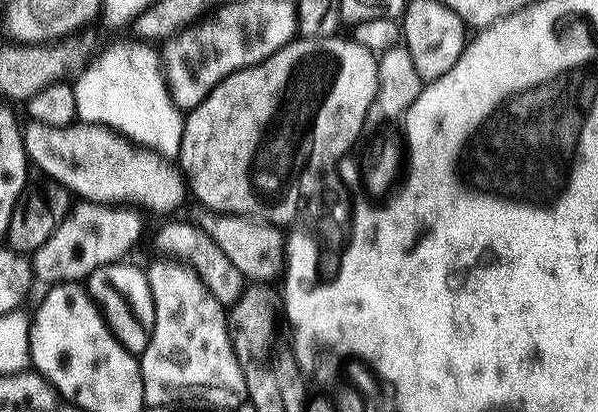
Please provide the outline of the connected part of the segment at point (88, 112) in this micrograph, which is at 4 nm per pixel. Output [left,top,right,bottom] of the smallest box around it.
[74,41,184,158]

